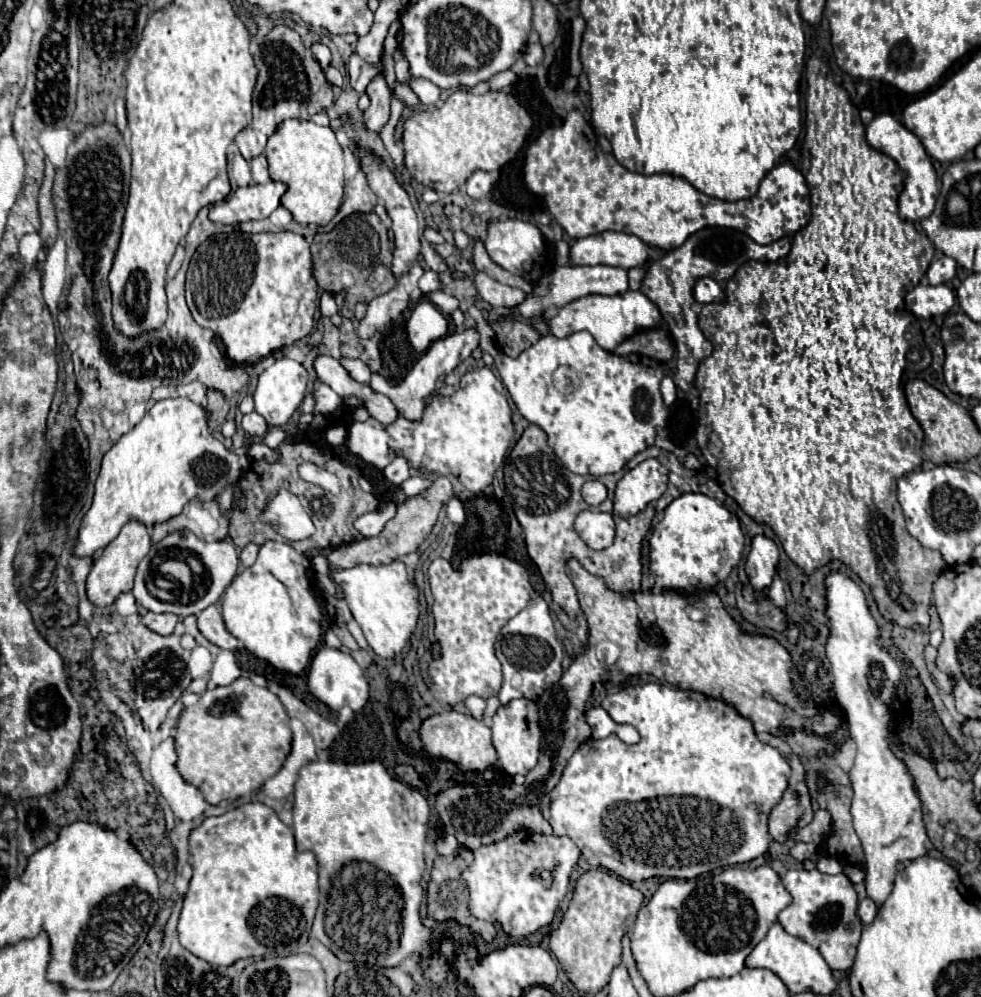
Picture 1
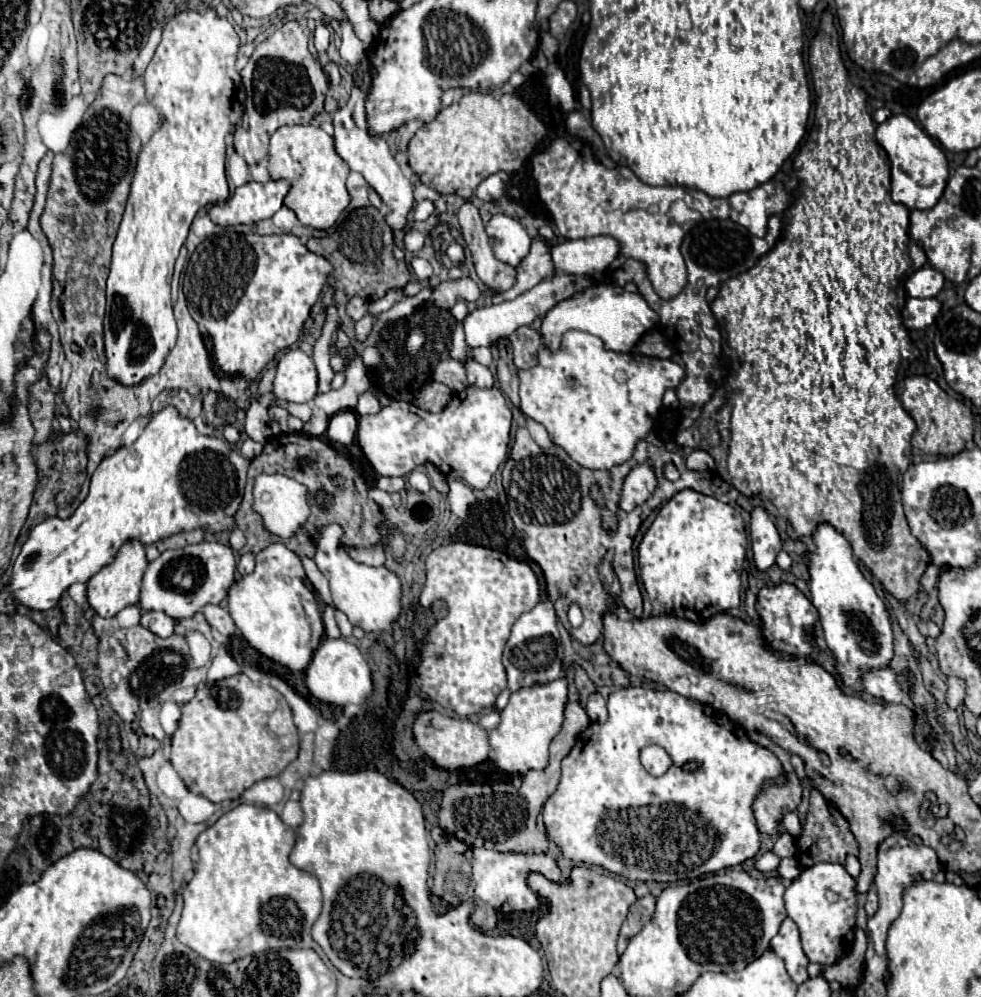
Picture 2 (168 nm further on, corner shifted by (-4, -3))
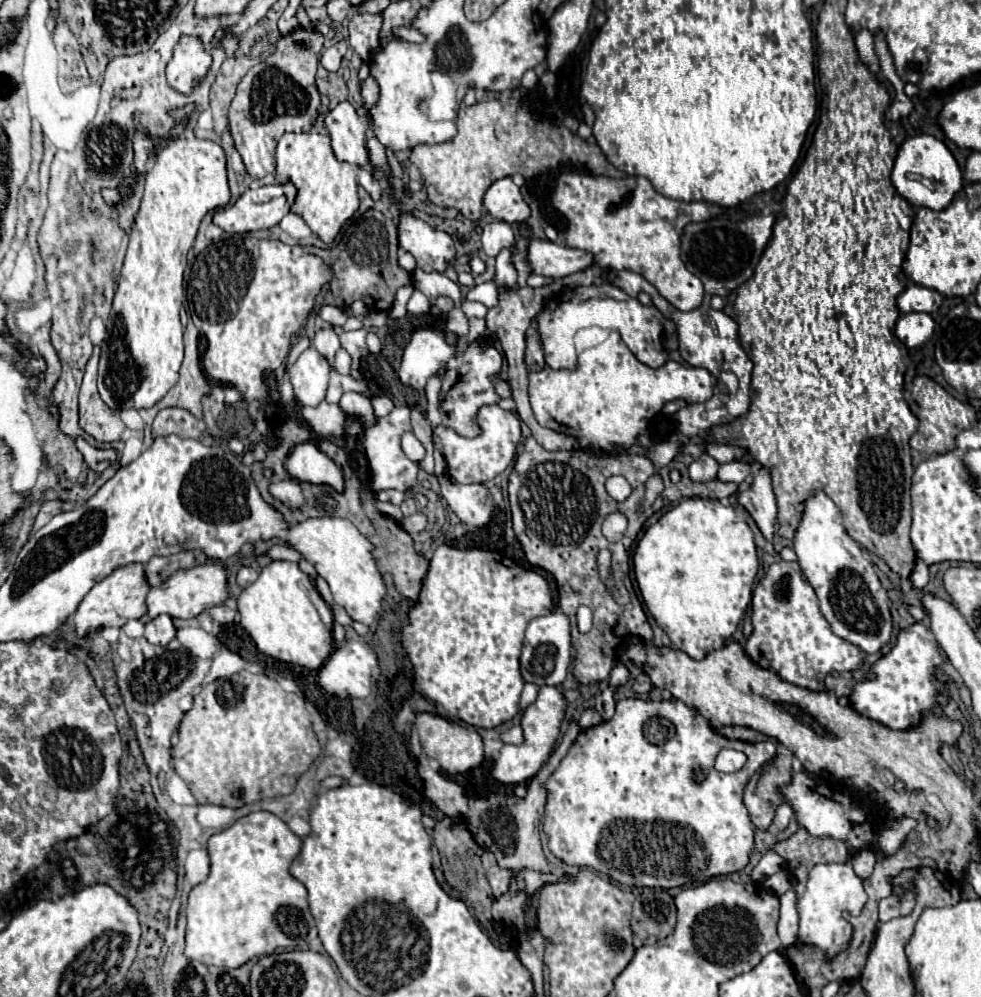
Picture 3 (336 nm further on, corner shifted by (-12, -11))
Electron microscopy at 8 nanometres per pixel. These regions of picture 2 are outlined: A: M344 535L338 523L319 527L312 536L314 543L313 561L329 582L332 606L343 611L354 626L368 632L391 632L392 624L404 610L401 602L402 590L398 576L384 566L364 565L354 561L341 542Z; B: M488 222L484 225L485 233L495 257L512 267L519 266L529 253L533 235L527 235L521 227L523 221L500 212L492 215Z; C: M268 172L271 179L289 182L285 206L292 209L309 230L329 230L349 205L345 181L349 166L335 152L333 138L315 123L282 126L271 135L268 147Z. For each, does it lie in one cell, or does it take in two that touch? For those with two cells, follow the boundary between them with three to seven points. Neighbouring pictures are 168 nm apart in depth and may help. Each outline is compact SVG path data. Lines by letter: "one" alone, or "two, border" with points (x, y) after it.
A: one
B: one
C: one

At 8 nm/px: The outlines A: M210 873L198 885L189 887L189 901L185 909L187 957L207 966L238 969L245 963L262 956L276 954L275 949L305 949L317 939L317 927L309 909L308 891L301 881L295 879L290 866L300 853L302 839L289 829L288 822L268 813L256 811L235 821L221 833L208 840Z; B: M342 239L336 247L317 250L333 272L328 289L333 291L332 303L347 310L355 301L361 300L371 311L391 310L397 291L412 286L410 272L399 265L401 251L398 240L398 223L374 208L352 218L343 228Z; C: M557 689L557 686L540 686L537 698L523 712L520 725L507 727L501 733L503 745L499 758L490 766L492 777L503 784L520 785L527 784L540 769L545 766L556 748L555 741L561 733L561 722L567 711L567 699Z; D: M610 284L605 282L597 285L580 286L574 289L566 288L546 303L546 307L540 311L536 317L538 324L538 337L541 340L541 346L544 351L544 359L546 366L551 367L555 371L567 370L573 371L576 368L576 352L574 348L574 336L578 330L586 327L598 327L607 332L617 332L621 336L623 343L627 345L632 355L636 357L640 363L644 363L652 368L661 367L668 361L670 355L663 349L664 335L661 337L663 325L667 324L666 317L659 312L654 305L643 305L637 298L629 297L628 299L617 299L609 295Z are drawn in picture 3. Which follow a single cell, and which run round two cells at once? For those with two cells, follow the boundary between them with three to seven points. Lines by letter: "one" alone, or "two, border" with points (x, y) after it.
A: one
B: one
C: two, border (519, 725), (522, 730), (522, 740), (519, 743), (504, 744)
D: one

